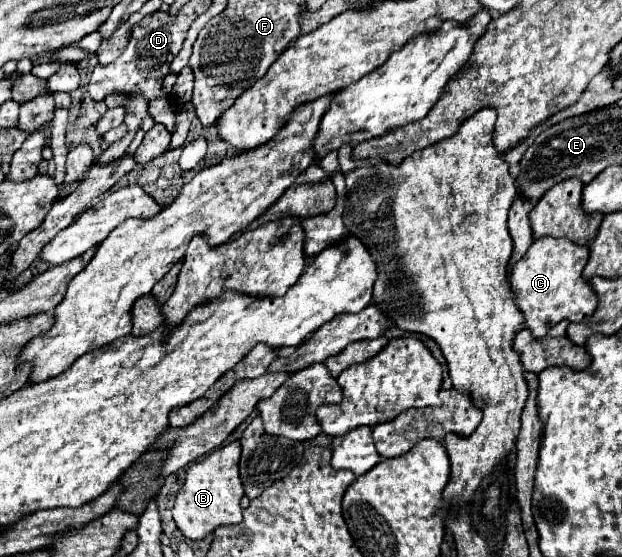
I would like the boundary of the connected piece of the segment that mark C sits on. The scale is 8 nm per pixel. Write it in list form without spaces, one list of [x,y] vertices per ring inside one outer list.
[[[542,237],[536,239],[526,255],[512,267],[510,283],[518,297],[518,307],[526,317],[526,327],[534,337],[544,337],[562,319],[570,323],[586,321],[596,309],[596,293],[582,277],[582,269],[588,263],[588,247],[574,245],[568,239]]]

